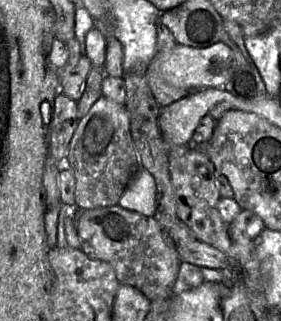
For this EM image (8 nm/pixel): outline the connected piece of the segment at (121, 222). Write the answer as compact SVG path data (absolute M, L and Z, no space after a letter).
M119 205L96 209L75 209L81 250L91 259L109 263L120 285L129 285L150 301L170 299L181 260L176 245L153 216L144 216Z

